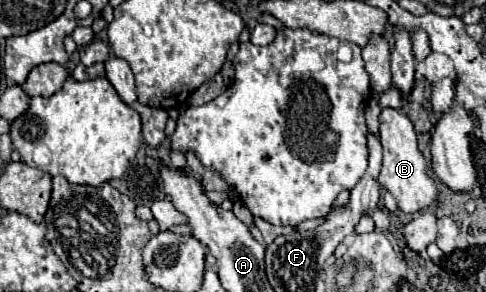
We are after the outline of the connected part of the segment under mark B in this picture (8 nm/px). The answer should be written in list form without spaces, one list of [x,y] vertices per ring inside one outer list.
[[[382,109],[380,113],[380,141],[384,147],[384,161],[380,171],[380,185],[386,187],[396,199],[398,207],[404,213],[414,213],[420,209],[426,209],[436,199],[436,183],[426,173],[426,159],[418,151],[416,145],[416,133],[410,119],[398,111],[398,109]]]

